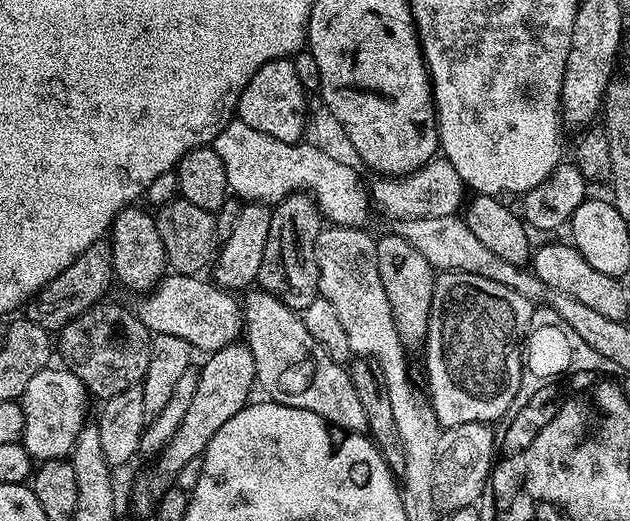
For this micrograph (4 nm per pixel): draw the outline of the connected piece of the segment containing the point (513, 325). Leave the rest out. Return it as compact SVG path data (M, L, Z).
M441 272L436 276L434 294L428 311L428 334L424 338L424 368L428 371L428 396L441 429L462 426L466 422L491 425L506 414L514 394L518 394L522 371L522 345L530 327L534 308L522 294L478 278L478 274Z

